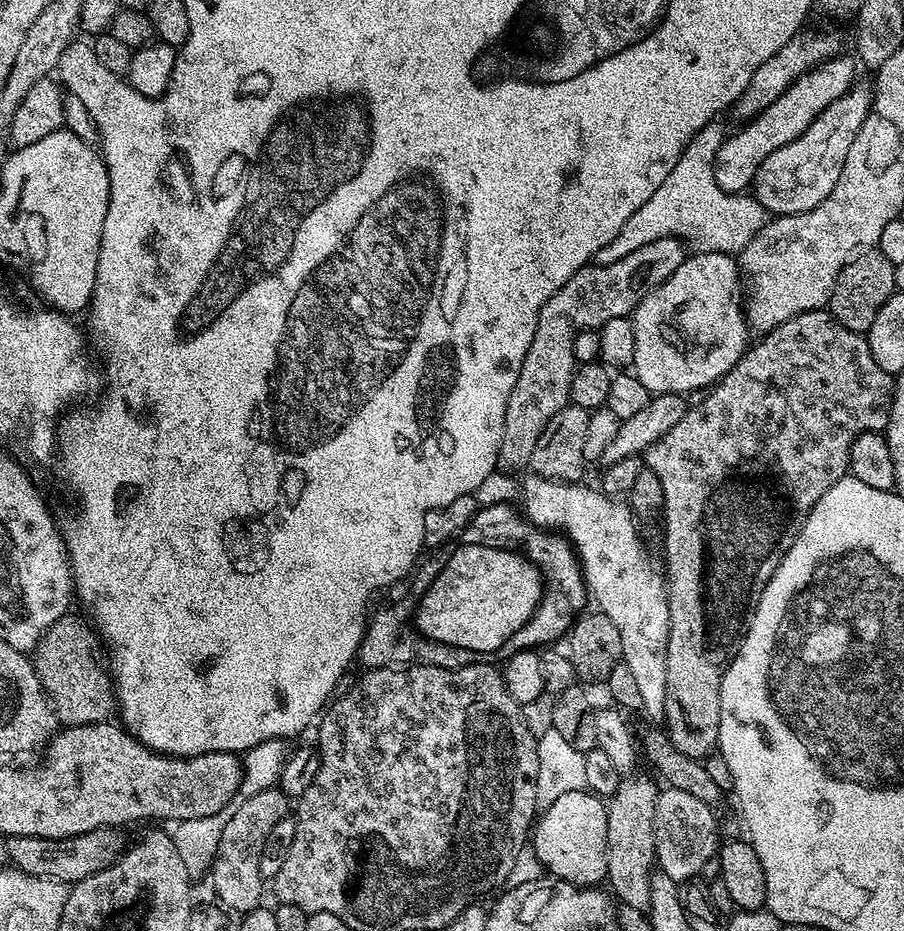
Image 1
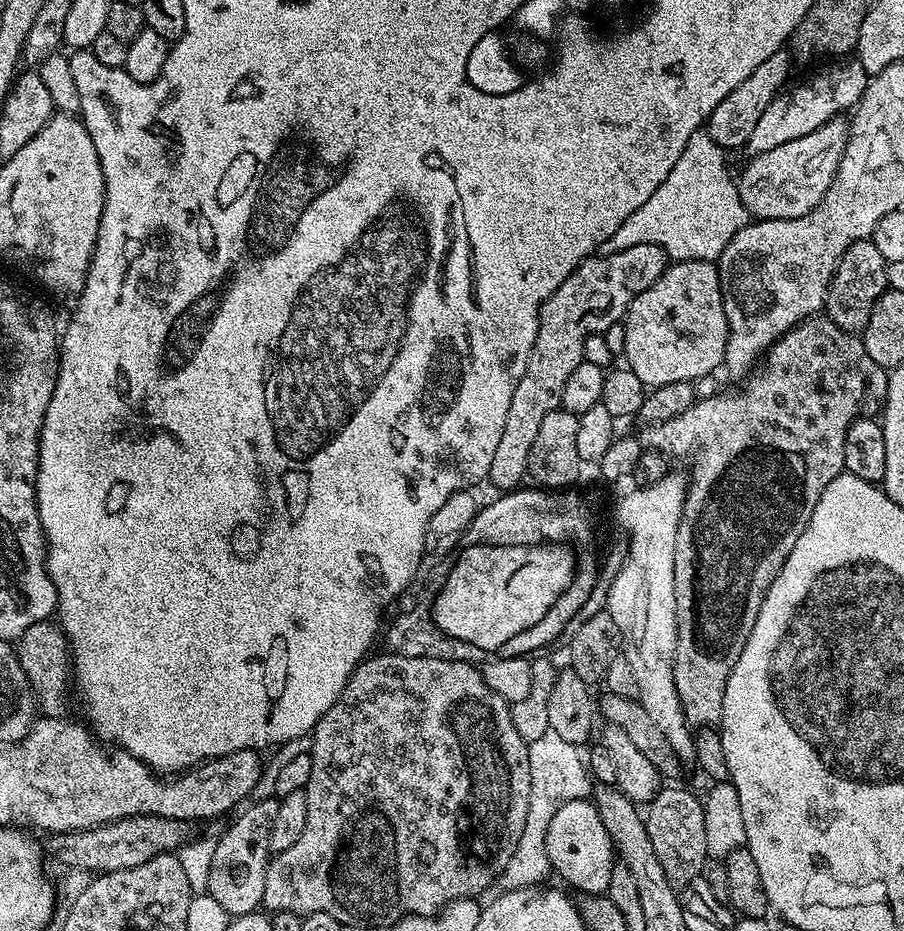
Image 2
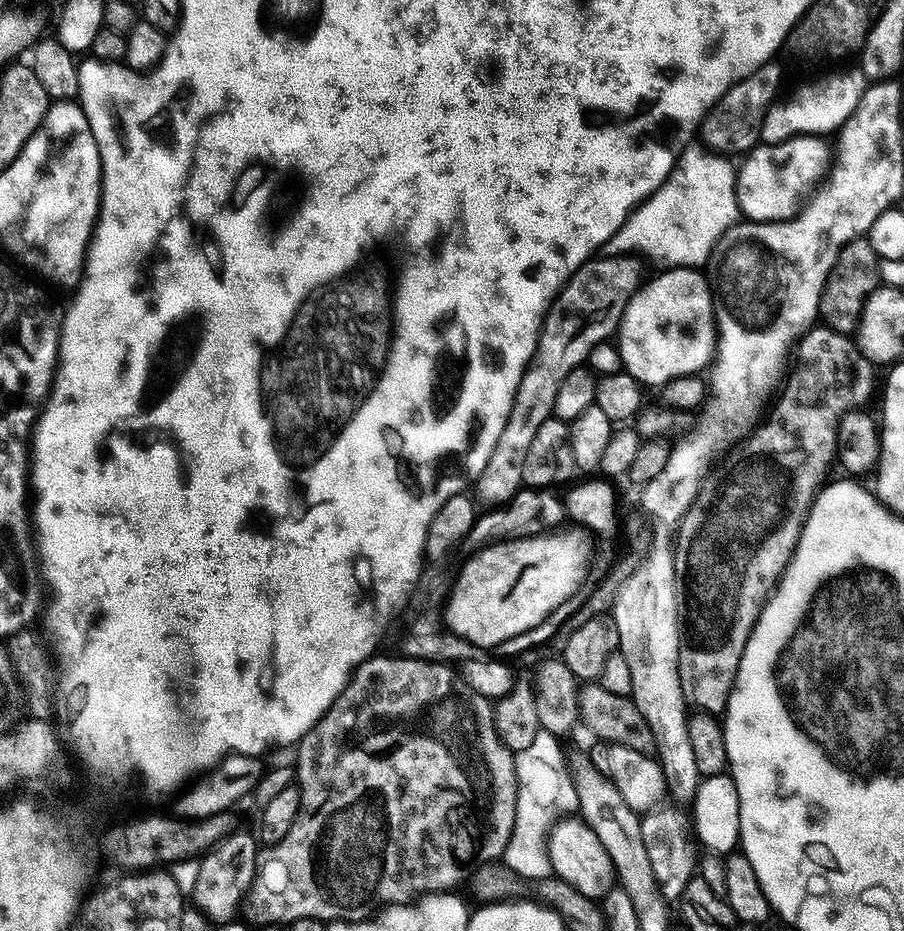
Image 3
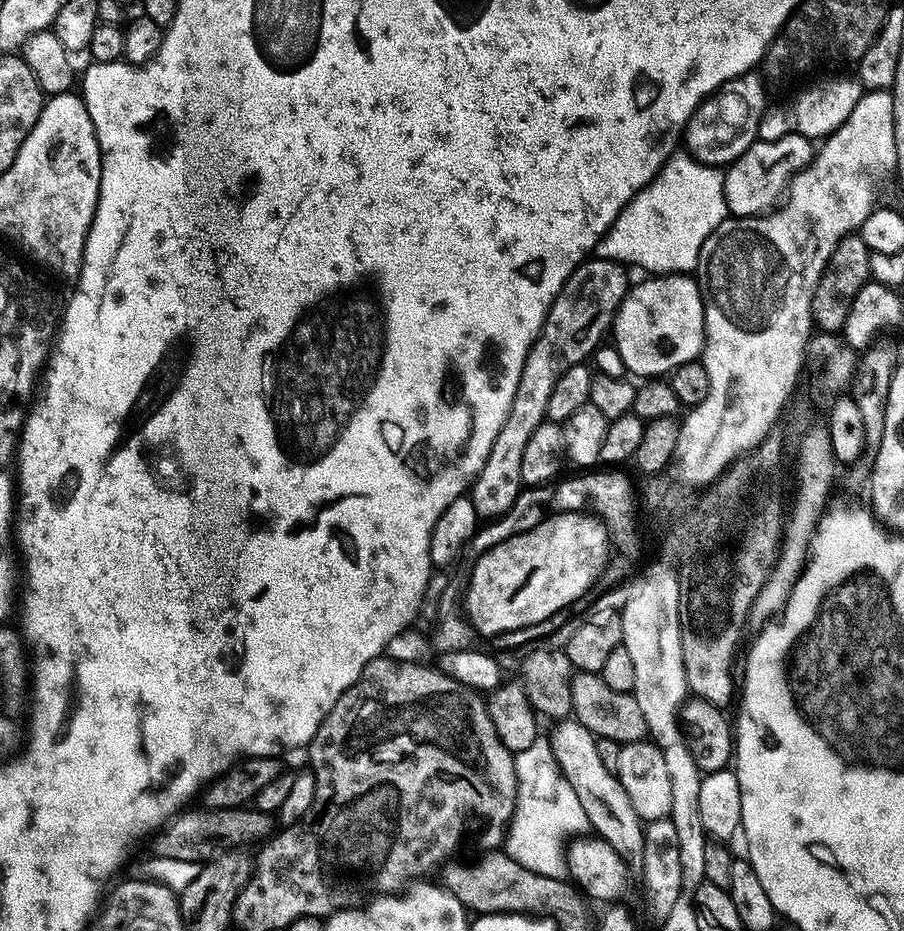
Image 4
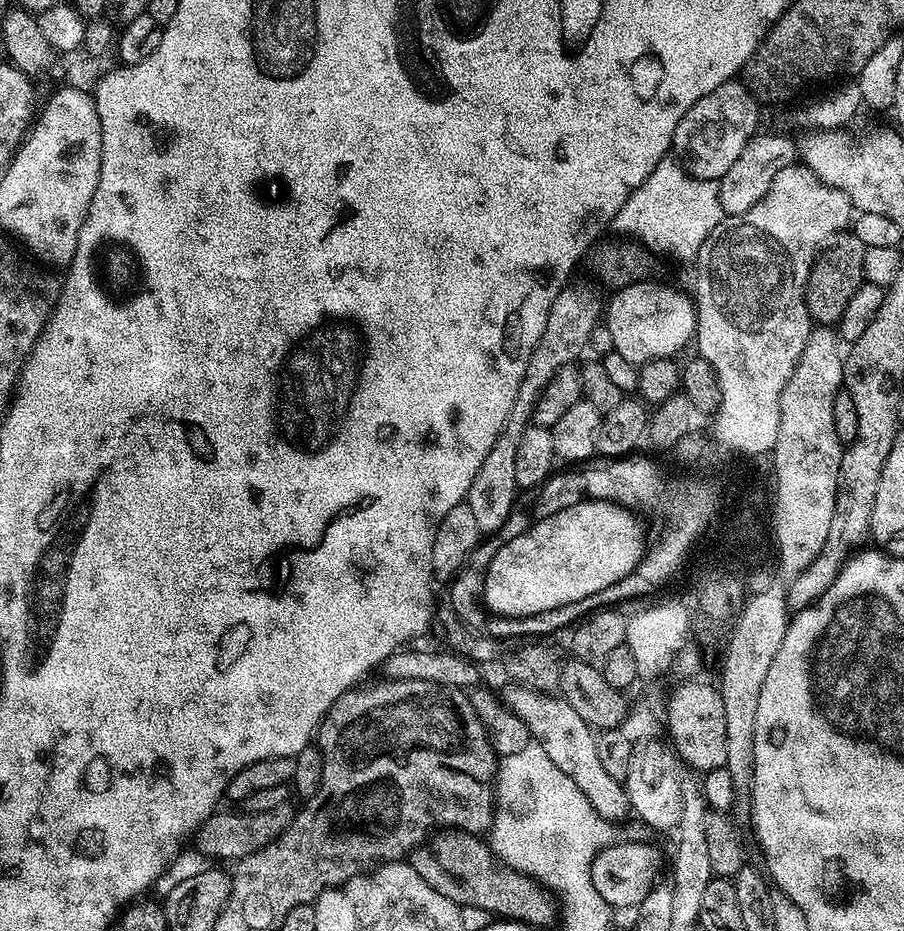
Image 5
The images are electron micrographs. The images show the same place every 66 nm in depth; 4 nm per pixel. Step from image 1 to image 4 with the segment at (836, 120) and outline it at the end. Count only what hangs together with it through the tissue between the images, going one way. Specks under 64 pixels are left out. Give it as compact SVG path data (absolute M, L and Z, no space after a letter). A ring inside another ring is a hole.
M790 133L776 141L757 139L724 172L724 197L729 213L733 217L767 213L785 195L793 176L807 168L813 159L814 144L807 136Z

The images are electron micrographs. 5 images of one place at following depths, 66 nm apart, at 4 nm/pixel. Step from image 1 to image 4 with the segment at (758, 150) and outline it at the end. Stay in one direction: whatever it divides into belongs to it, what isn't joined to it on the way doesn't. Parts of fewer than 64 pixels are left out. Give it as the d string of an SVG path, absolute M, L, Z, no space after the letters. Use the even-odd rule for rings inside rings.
M832 78L821 79L824 81L820 82L818 84L814 84L810 88L798 93L792 100L790 100L784 104L780 104L780 105L774 106L774 107L772 107L772 105L771 105L770 107L767 107L763 114L763 118L760 119L760 122L759 122L758 138L762 139L764 141L776 141L778 138L782 138L782 137L786 137L786 136L790 135L790 133L798 133L800 136L807 136L807 138L811 139L811 140L818 140L818 139L826 138L826 137L830 136L831 132L833 130L837 129L838 126L840 126L842 124L842 122L844 122L846 120L846 118L848 118L850 116L850 114L853 113L855 106L857 106L858 102L861 100L861 98L863 96L864 89L863 89L862 85L859 83L859 81L854 78L851 78L851 80L828 80L828 79L832 79Z

